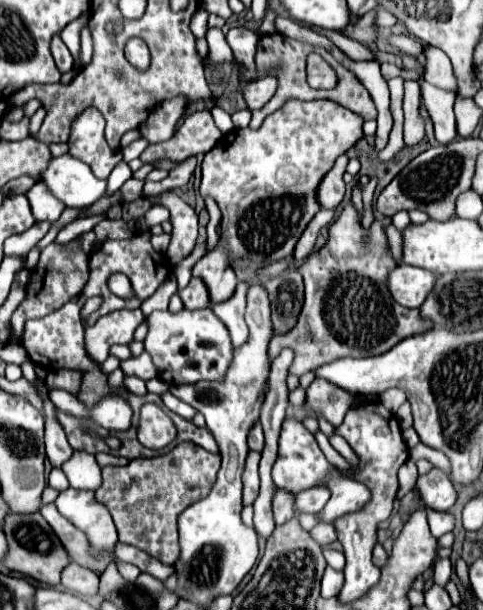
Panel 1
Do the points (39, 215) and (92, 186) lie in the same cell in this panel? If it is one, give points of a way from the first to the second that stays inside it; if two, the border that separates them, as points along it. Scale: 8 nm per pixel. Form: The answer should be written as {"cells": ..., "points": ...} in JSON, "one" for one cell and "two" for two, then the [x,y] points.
{"cells":"two","points":[[40,180],[46,184],[49,192],[52,192],[53,196],[56,196],[60,201],[63,201],[67,207]]}

